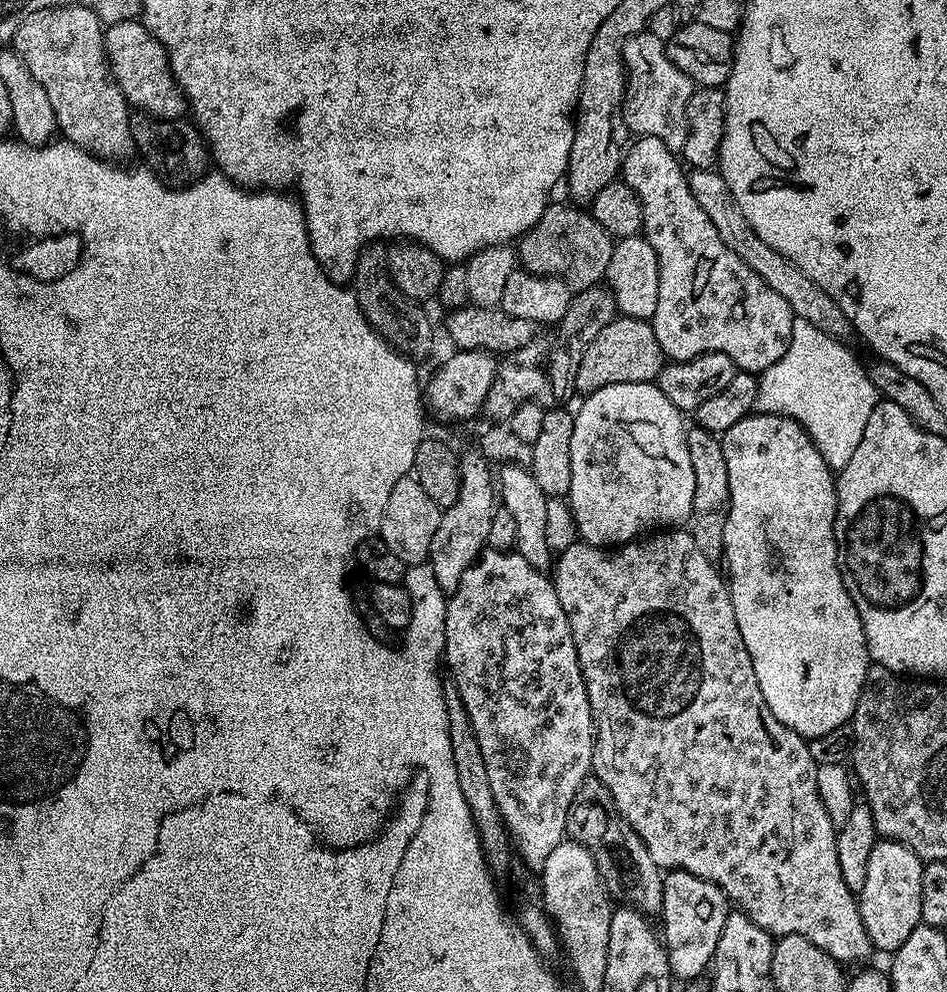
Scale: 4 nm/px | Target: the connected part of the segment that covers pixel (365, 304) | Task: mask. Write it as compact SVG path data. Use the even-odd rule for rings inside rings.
M380 242L365 244L356 263L356 272L352 275L356 301L360 303L366 322L384 341L401 352L403 356L417 358L424 356L432 348L432 320L423 312L421 305L404 296L388 273L388 248Z

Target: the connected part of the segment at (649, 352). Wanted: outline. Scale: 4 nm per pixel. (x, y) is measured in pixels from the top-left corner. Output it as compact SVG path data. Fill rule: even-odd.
M617 315L604 327L602 334L598 334L598 338L594 338L594 342L586 345L581 352L574 388L577 393L587 394L615 384L646 384L655 381L665 363L664 351L662 346L658 346L651 323Z

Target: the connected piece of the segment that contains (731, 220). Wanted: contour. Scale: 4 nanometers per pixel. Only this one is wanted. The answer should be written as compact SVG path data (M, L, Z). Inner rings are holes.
M693 171L688 176L688 185L694 198L698 198L698 206L702 206L702 210L706 210L706 218L710 218L710 222L714 222L714 230L718 230L722 242L726 242L726 246L730 246L730 250L734 250L734 254L738 254L738 258L742 258L742 262L746 262L746 266L750 266L750 270L754 270L754 274L758 274L758 278L762 278L762 282L766 282L766 286L770 286L770 290L782 294L782 298L786 298L786 302L790 302L790 310L795 319L810 322L810 326L818 326L818 330L822 330L835 340L848 342L853 339L854 333L850 318L846 318L846 314L838 306L838 302L834 298L830 298L830 294L826 294L826 290L822 290L822 286L818 286L818 282L810 282L810 278L806 278L806 274L802 274L802 270L798 270L798 266L794 266L794 262L790 262L786 258L782 258L782 254L770 250L770 246L766 246L766 242L762 242L762 238L758 238L758 234L754 234L750 222L746 222L742 210L738 210L738 202L734 202L734 194L730 194L730 186L726 186L719 171Z

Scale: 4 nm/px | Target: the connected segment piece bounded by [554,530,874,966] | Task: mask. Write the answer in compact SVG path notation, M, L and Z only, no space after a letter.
M660 530L611 550L577 542L555 557L554 583L558 602L562 602L562 610L566 610L568 615L570 634L574 638L586 694L590 698L592 721L596 727L592 772L595 779L610 790L621 818L632 827L634 834L638 834L638 838L642 838L646 850L650 850L650 858L654 858L660 869L689 872L717 884L739 911L746 913L772 937L803 938L807 943L818 946L818 950L833 956L841 965L848 966L855 960L864 960L868 955L873 955L874 949L862 922L857 897L853 889L846 886L842 870L838 870L838 828L832 823L819 796L816 777L818 765L814 758L810 758L808 741L794 730L782 726L782 722L770 714L770 706L766 706L766 698L762 698L762 690L758 690L754 662L750 662L750 654L742 642L738 618L734 618L728 585L725 577L716 573L716 567L713 561L706 558L706 554L702 554L702 550L698 550L687 530Z

